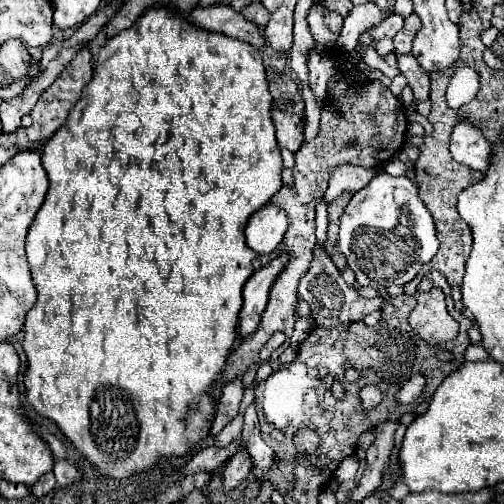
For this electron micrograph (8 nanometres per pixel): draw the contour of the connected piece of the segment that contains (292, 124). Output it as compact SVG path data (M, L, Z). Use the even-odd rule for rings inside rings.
M276 106L272 110L272 120L276 126L276 140L280 148L286 148L296 154L304 144L304 120L294 114L286 114Z

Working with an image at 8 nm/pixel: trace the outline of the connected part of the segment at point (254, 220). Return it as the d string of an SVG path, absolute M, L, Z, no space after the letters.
M266 204L248 220L246 244L260 256L270 254L284 240L288 226L290 226L290 220L286 212L278 206Z

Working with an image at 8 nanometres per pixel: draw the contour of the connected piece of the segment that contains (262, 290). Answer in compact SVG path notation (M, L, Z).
M278 254L270 264L256 270L252 278L244 284L244 292L242 292L244 304L238 314L238 328L236 328L240 340L246 340L250 338L250 334L256 332L264 306L268 302L270 282L274 282L274 278L278 276L278 270L282 270L282 262L286 262L286 254Z

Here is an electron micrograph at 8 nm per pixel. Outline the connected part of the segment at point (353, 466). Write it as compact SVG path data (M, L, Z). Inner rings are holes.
M352 454L352 456L346 456L340 462L340 466L334 472L334 476L336 478L356 478L356 472L358 472L358 458Z

